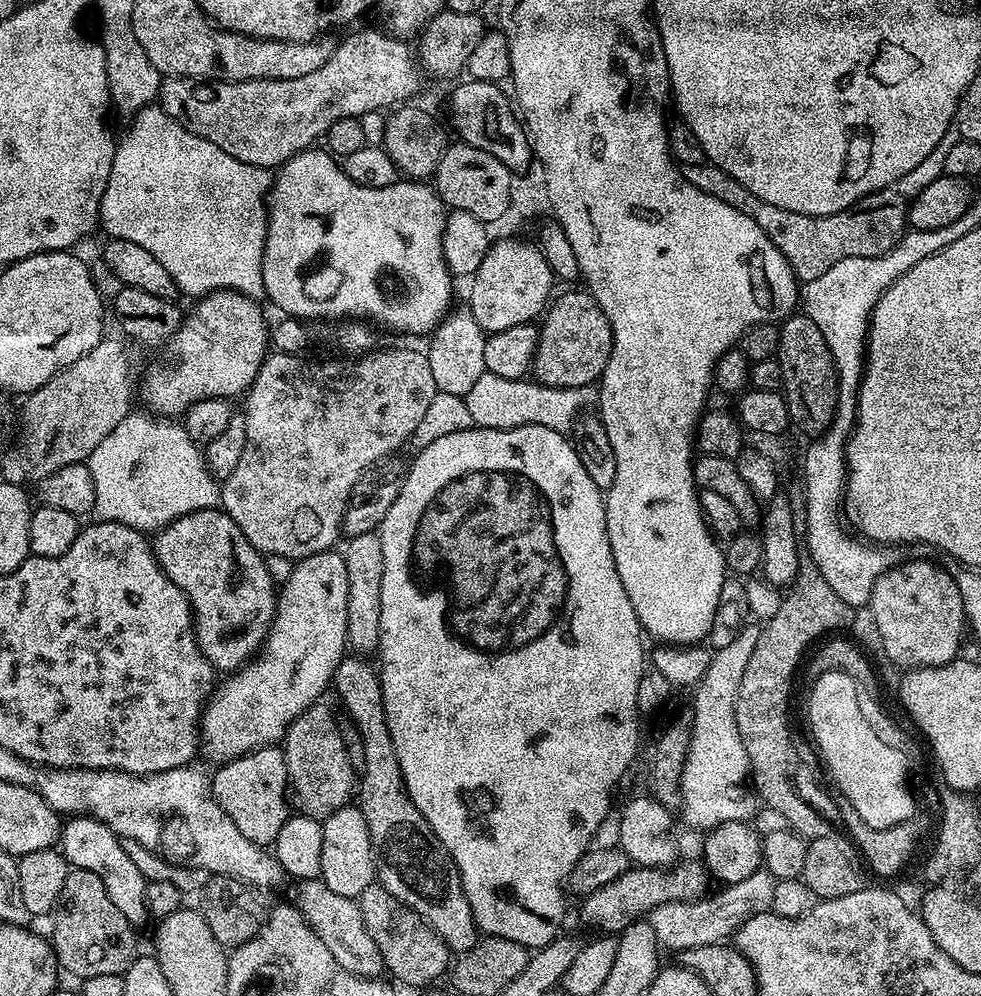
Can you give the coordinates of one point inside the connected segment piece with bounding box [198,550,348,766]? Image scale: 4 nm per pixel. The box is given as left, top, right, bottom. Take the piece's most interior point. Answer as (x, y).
(253, 707)

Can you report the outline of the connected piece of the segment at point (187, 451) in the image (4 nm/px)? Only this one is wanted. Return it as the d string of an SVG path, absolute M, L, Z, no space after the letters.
M130 414L98 442L86 461L90 478L94 478L94 509L101 521L109 520L122 526L136 528L145 534L155 534L170 522L191 512L217 507L220 503L221 485L212 475L206 463L201 445L196 444L186 434L183 423L172 418L161 418L151 414L136 416Z

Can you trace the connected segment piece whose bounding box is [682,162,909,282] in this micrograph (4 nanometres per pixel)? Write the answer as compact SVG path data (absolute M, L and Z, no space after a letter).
M705 162L698 166L683 166L684 177L698 190L706 190L706 194L714 194L714 198L722 198L726 206L734 206L734 210L742 210L758 226L762 226L762 234L778 246L782 258L792 267L797 281L807 282L826 274L834 262L842 258L866 258L886 254L900 241L908 228L908 205L903 192L895 187L883 188L881 192L871 192L863 196L856 204L846 210L829 216L807 216L794 210L782 210L782 206L773 206L770 202L762 202L758 194L750 194L738 178L730 178L726 170L717 164Z

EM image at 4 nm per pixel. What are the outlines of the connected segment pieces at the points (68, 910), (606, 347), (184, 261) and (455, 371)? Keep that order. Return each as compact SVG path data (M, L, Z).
M72 868L66 878L66 886L62 886L60 902L54 909L55 916L50 943L57 965L63 971L65 968L77 978L94 974L123 974L136 959L137 929L126 922L118 906L110 902L110 894L106 894L106 886L102 886L102 878L98 878L98 874Z
M581 290L562 295L549 305L543 320L533 360L533 377L548 387L585 389L588 384L593 385L604 372L613 350L613 328L591 293Z
M149 106L131 117L128 133L119 137L114 166L100 199L100 223L105 237L135 242L162 262L166 274L181 293L199 298L211 292L240 292L251 300L264 296L262 258L268 233L268 198L273 173L246 162L238 162L226 150L190 134L186 126L174 122L159 106Z
M466 302L453 305L429 340L431 342L426 346L427 361L430 363L437 391L464 397L487 371L485 366L487 335L475 322L472 308Z

